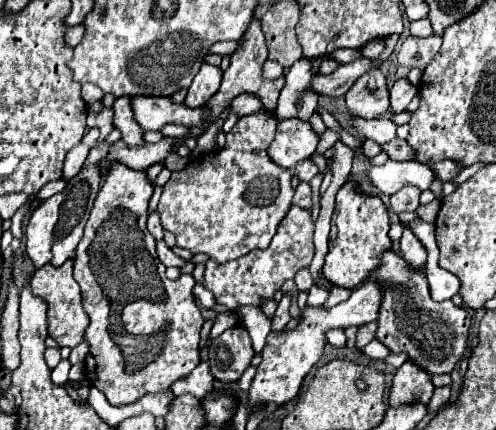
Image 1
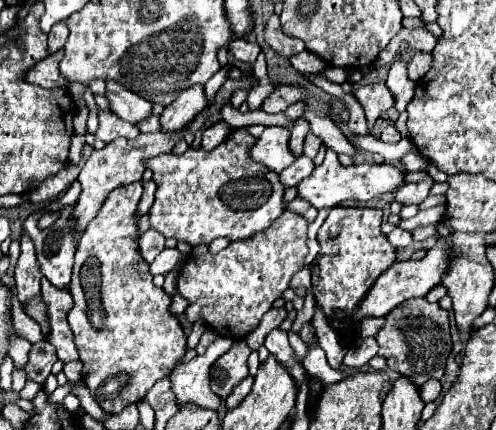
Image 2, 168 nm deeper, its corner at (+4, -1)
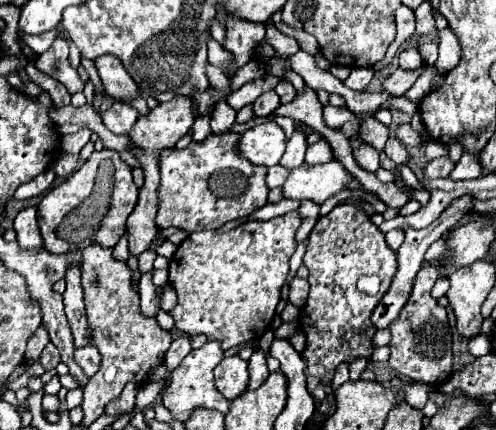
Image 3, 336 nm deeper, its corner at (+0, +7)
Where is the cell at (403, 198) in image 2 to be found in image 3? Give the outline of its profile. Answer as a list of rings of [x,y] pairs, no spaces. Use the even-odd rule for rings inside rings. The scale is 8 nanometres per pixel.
[[[442,156],[442,158],[436,158],[436,160],[430,160],[424,168],[424,174],[428,180],[432,178],[444,178],[448,176],[450,172],[454,170],[454,162],[448,158],[448,156]]]

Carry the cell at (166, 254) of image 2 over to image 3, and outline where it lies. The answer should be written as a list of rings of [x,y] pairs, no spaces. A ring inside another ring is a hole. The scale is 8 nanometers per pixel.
[[[142,276],[138,292],[140,292],[140,312],[142,312],[142,316],[156,318],[158,304],[156,304],[156,286],[152,284],[152,276]]]

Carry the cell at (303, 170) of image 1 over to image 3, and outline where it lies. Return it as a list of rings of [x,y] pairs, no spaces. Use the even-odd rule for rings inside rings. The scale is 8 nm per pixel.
[[[280,164],[268,168],[268,174],[266,174],[266,186],[272,190],[272,188],[280,188],[284,184],[284,180],[288,178],[288,172],[286,168],[282,168]]]

